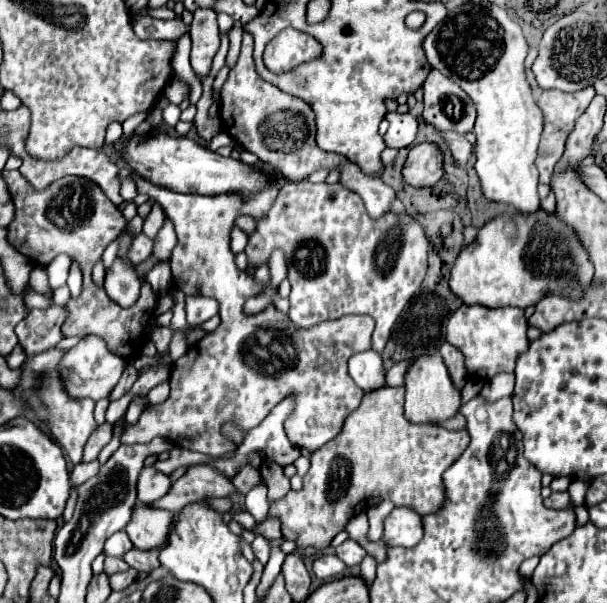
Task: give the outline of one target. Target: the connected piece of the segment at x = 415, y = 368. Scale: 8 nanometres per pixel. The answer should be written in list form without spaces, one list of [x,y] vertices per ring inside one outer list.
[[[420,355],[406,373],[406,419],[412,423],[442,423],[460,411],[460,391],[454,387],[440,355]]]

